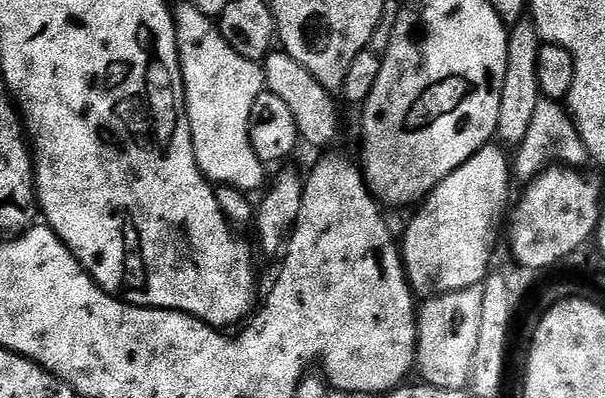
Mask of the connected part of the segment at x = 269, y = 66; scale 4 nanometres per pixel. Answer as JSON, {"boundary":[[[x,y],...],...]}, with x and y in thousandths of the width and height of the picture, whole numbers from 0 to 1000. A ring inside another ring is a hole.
{"boundary":[[[450,128],[441,141],[441,151],[433,156],[435,201],[438,206],[440,231],[461,241],[476,266],[478,279],[491,299],[491,329],[494,352],[502,367],[522,364],[524,372],[534,374],[539,364],[552,359],[560,339],[560,274],[554,266],[555,246],[491,158],[474,133],[466,128]]]}

